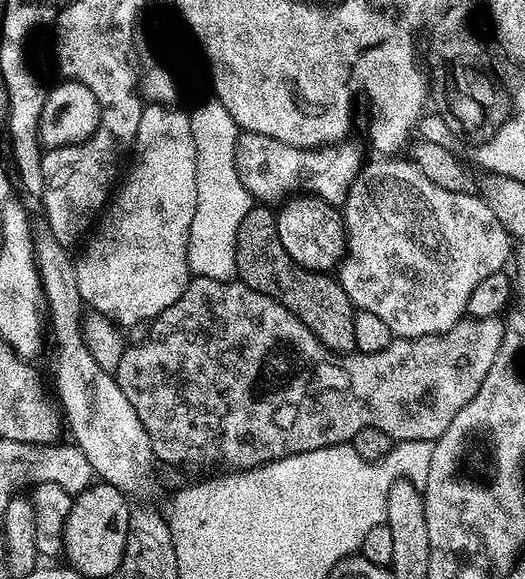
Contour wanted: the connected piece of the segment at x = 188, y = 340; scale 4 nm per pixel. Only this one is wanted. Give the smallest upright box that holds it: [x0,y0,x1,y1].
[113,277,504,471]

